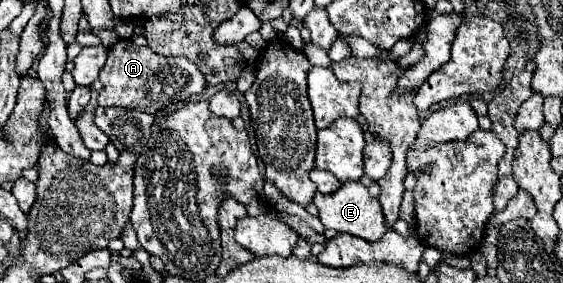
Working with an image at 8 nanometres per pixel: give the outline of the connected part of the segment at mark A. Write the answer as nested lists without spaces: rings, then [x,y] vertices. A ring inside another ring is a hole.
[[[120,39],[110,47],[108,61],[100,71],[100,81],[104,85],[98,99],[102,107],[132,107],[144,113],[156,113],[176,101],[186,101],[206,87],[200,69],[186,57],[158,55],[148,45],[140,47],[130,39]]]

